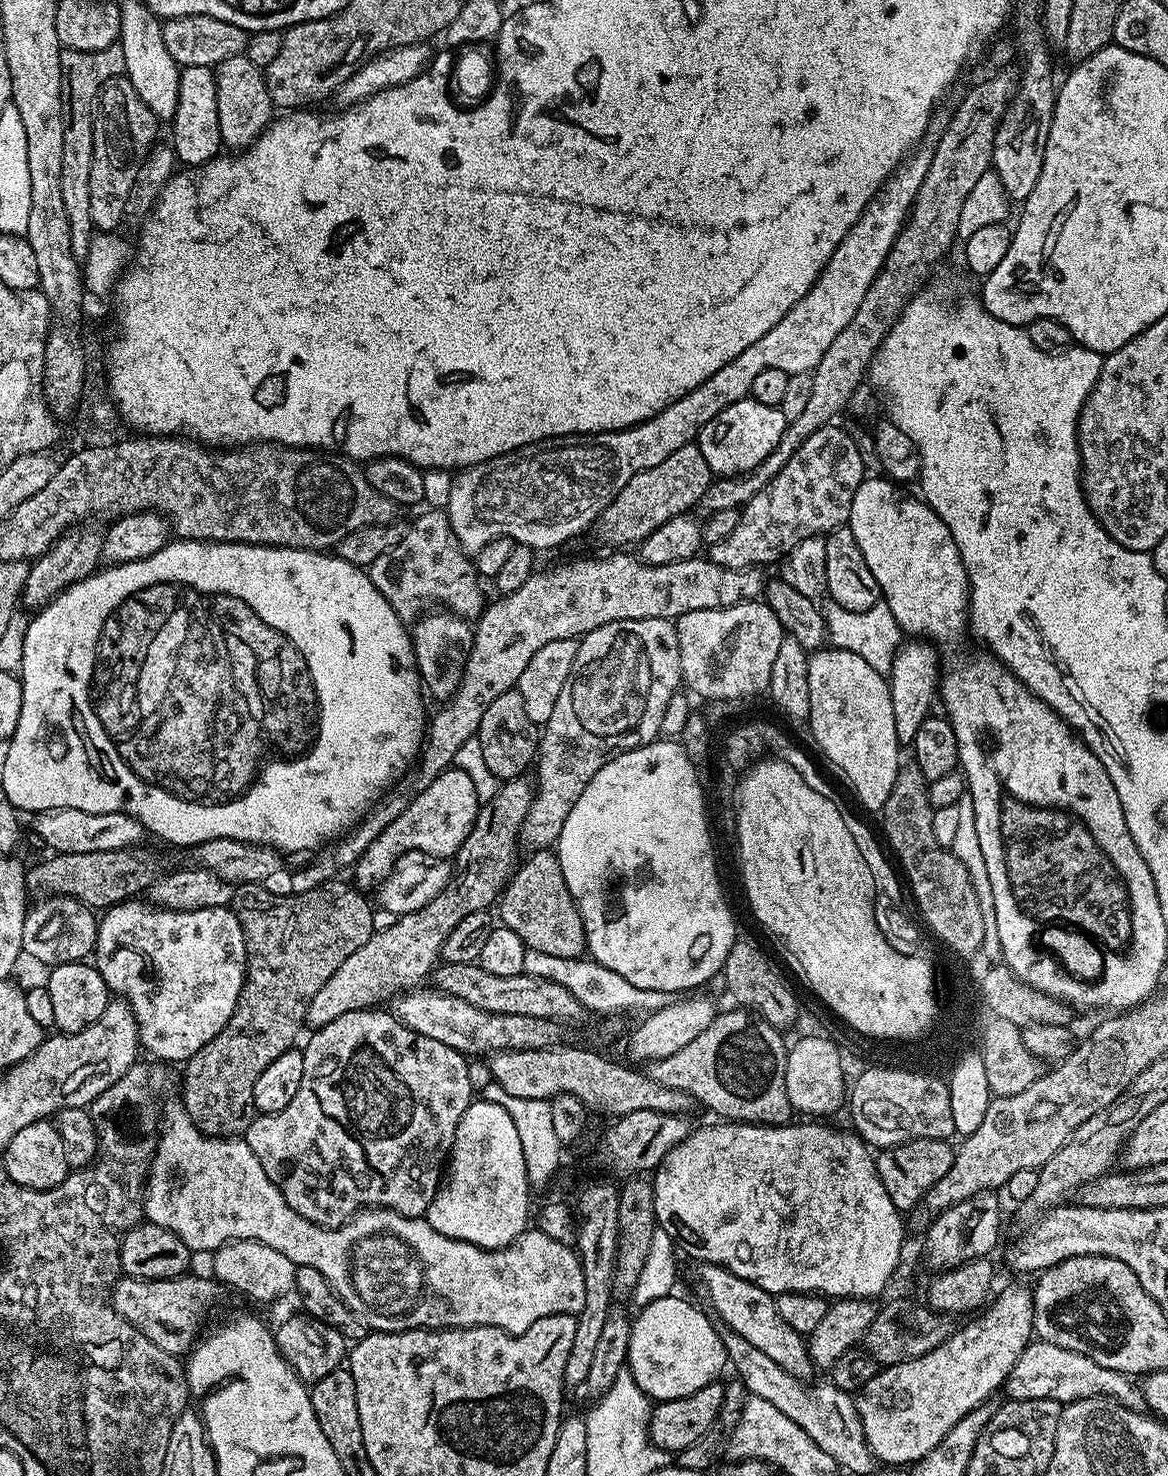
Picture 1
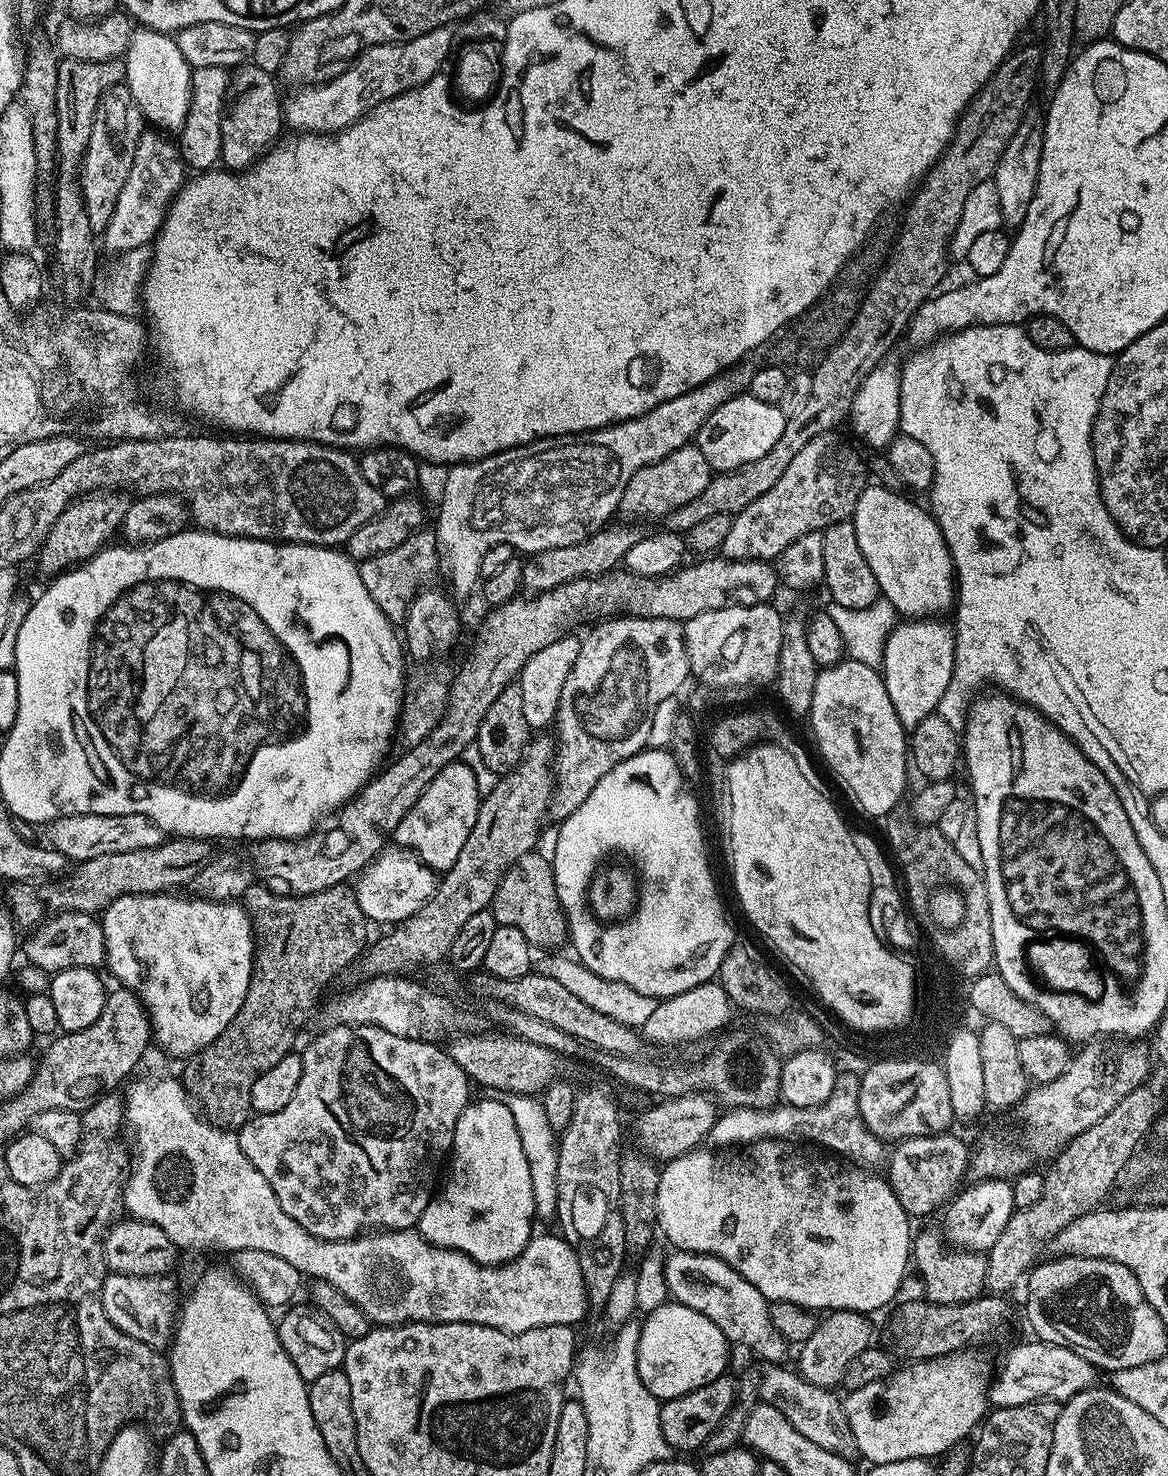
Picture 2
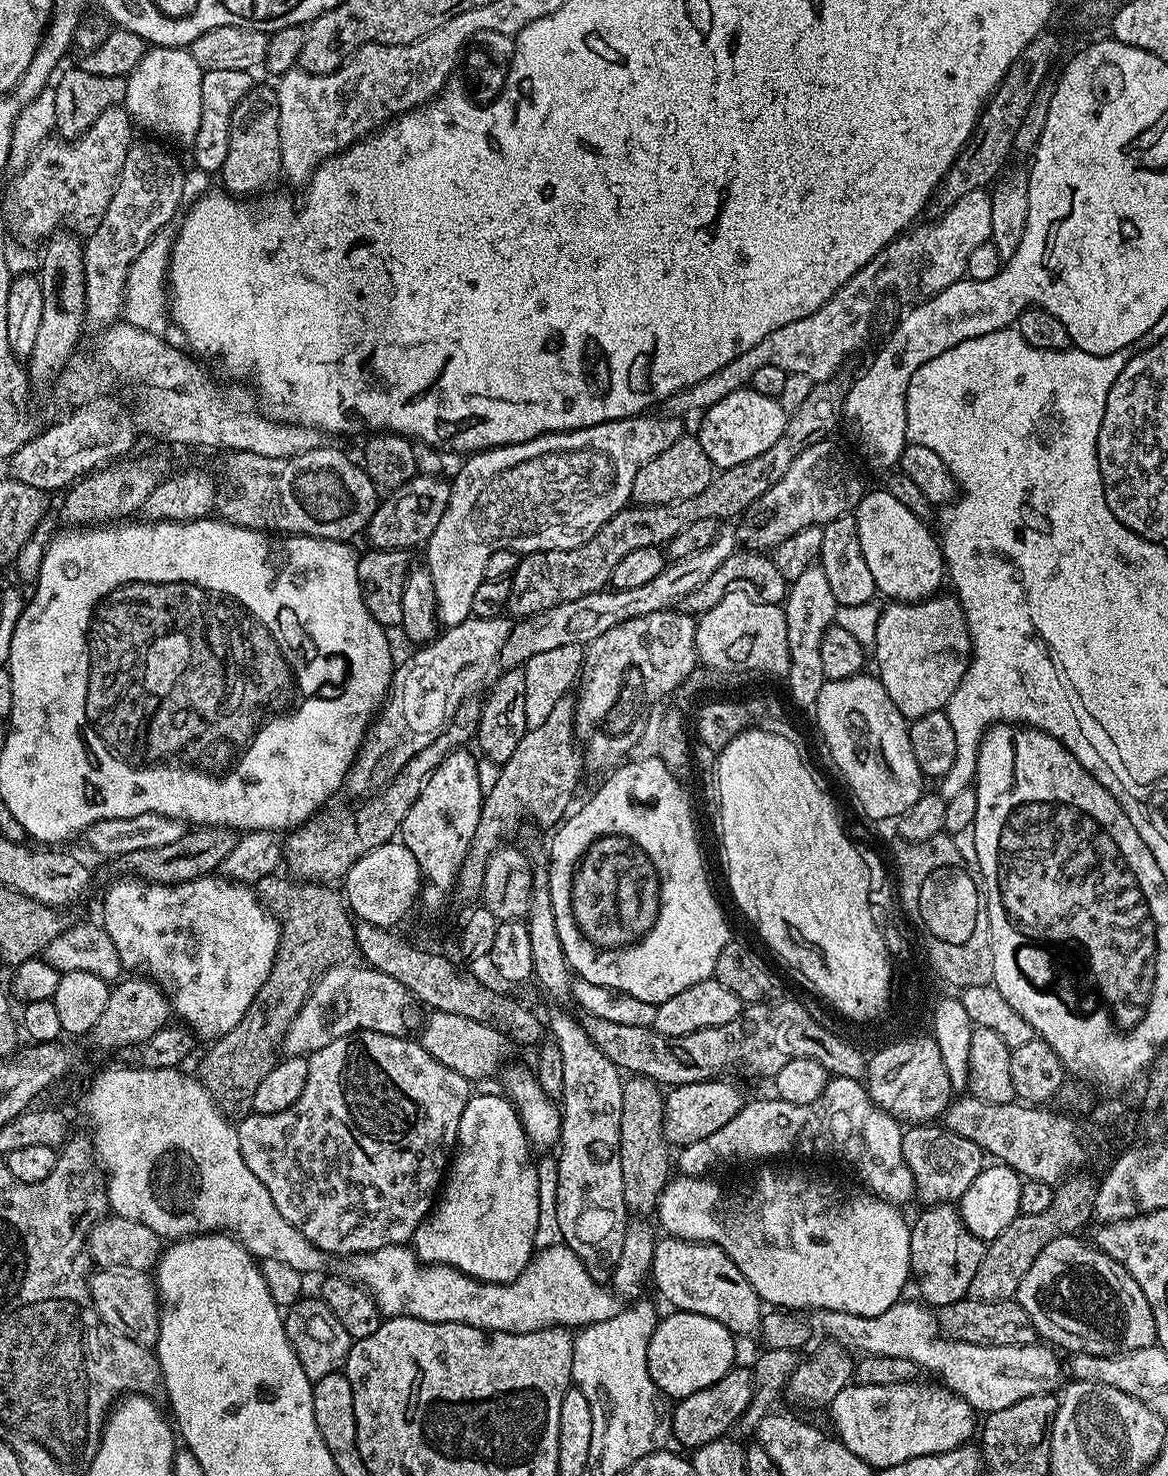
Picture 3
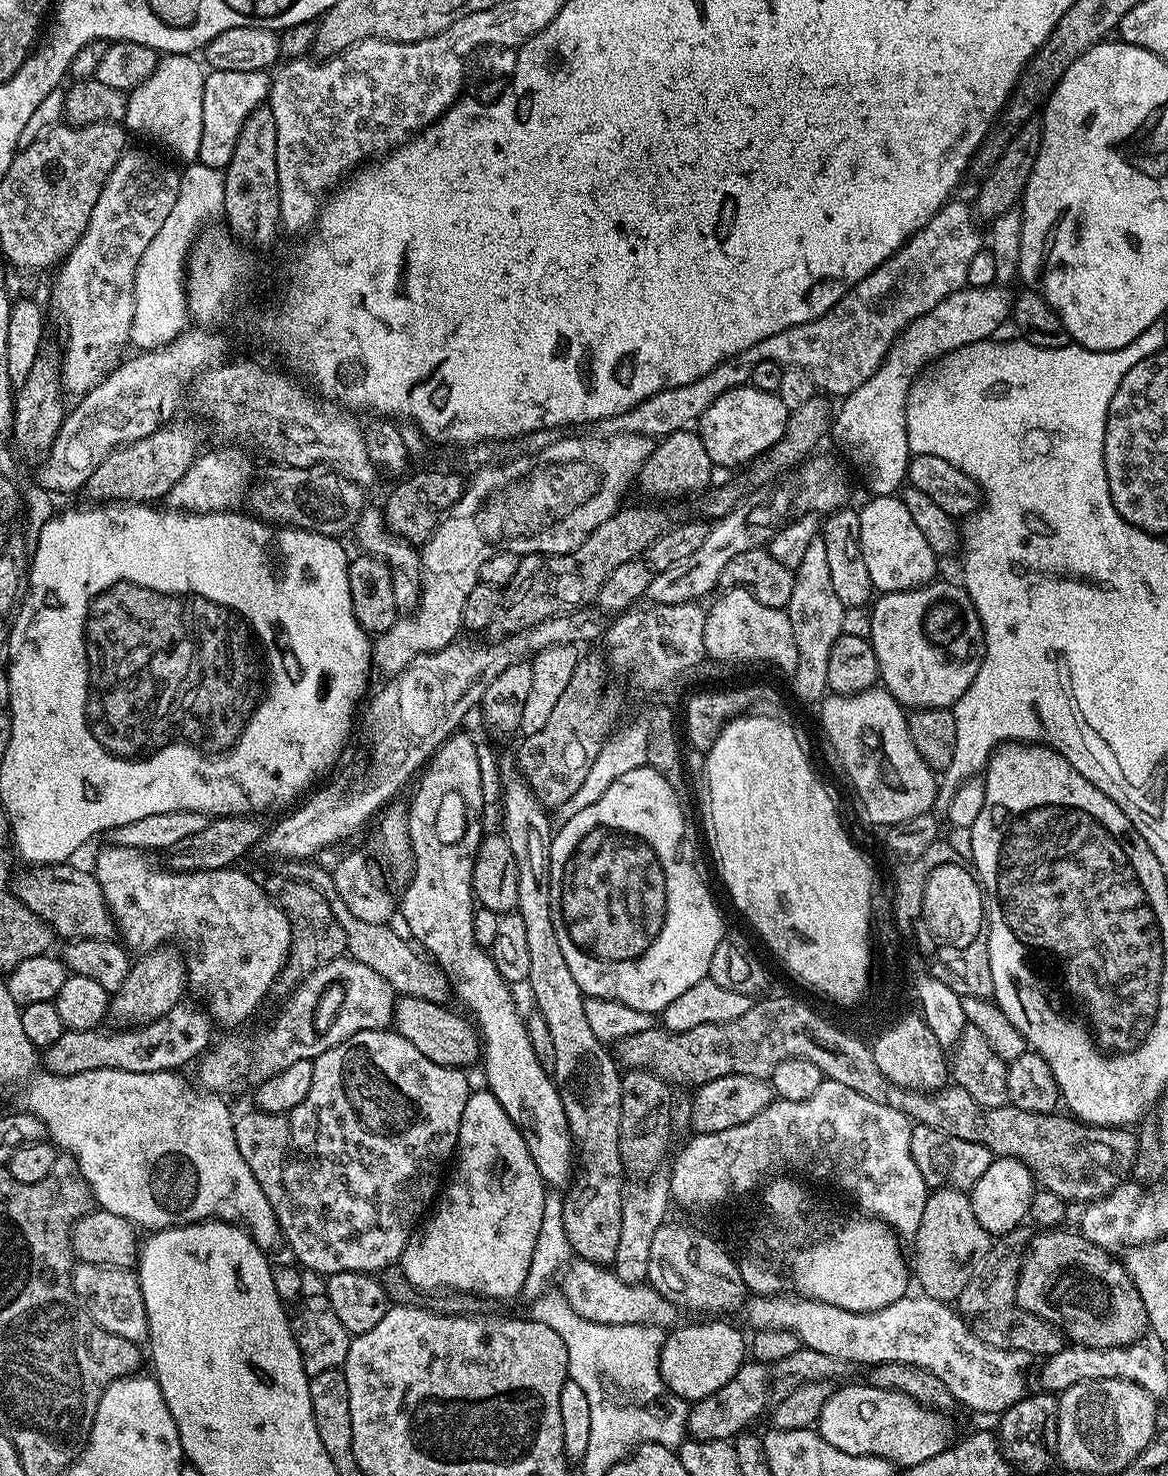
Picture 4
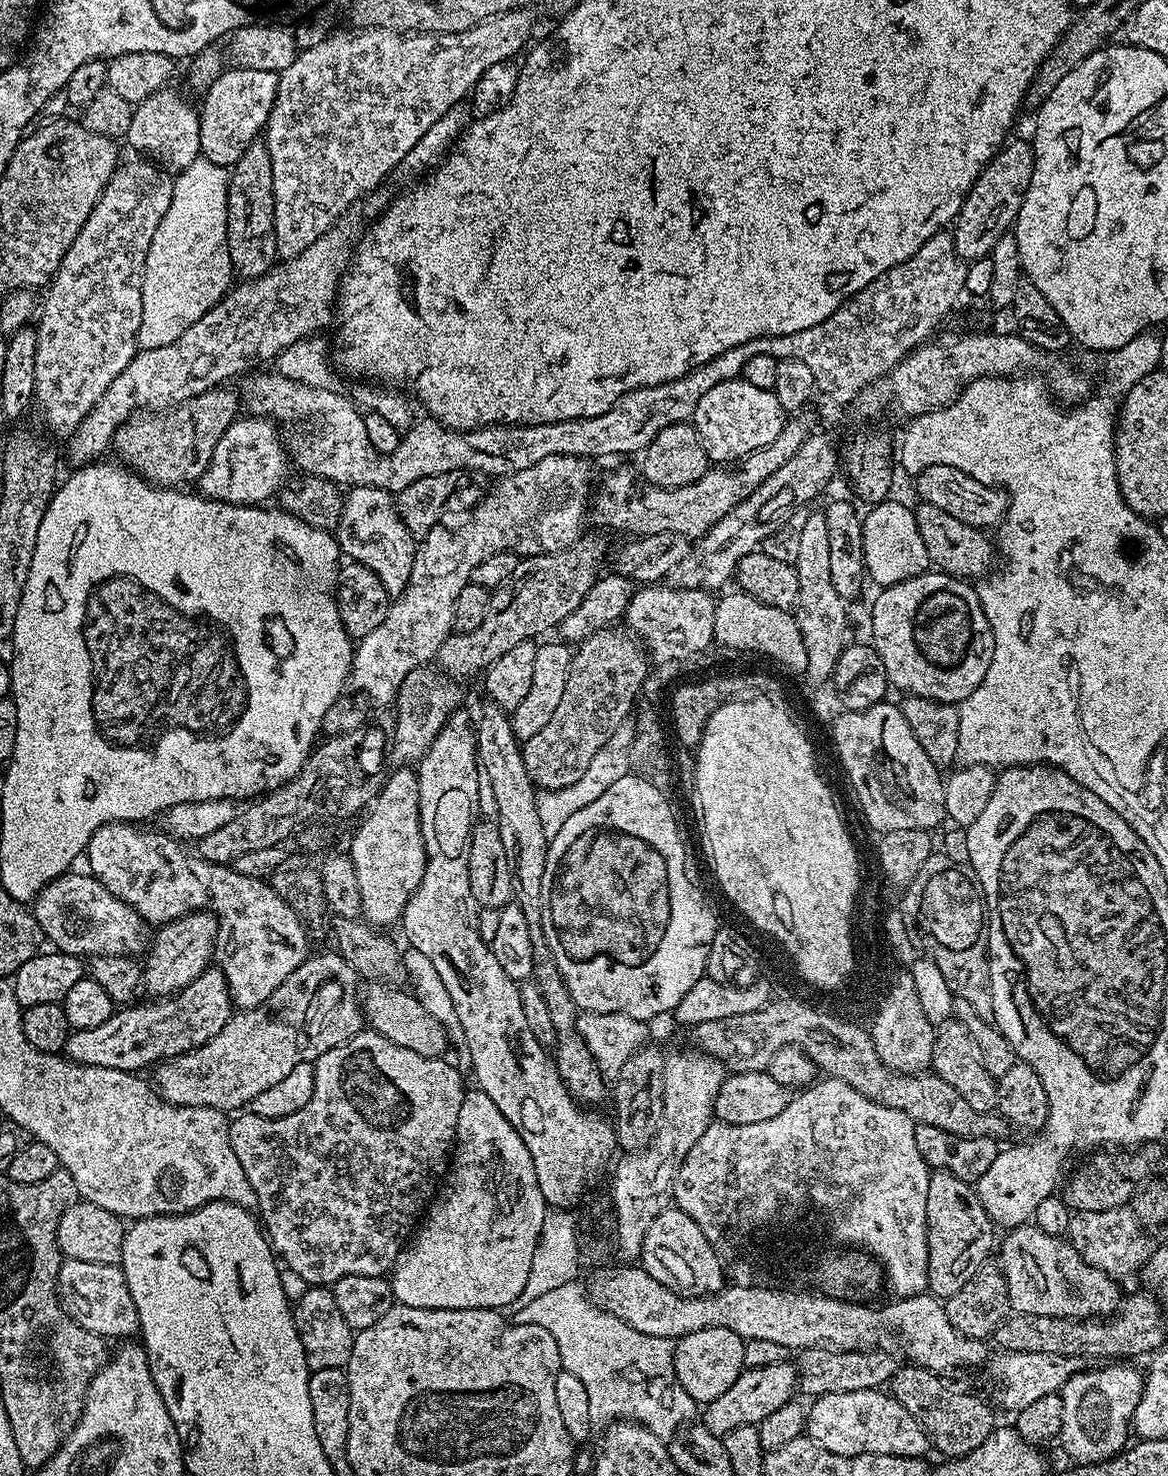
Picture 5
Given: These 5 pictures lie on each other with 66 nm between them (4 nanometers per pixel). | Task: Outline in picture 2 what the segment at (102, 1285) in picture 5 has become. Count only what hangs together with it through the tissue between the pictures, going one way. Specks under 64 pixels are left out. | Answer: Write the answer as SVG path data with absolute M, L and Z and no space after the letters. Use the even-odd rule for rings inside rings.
M112 1272L105 1275L104 1285L100 1291L100 1301L114 1326L138 1342L149 1344L151 1348L161 1350L169 1347L174 1335L178 1309L182 1303L181 1293L176 1293L176 1284L171 1275L135 1276Z

